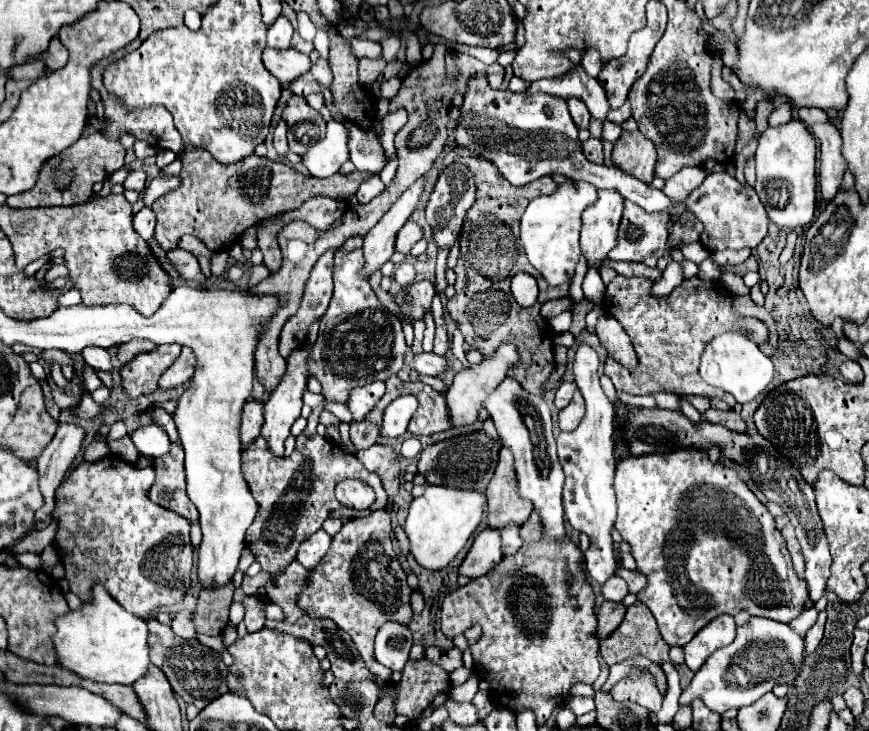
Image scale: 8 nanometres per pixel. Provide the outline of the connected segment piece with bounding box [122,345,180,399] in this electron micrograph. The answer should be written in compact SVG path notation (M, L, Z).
M158 345L152 353L140 353L128 365L122 367L124 389L130 399L144 393L152 393L158 387L160 375L178 359L180 345Z

